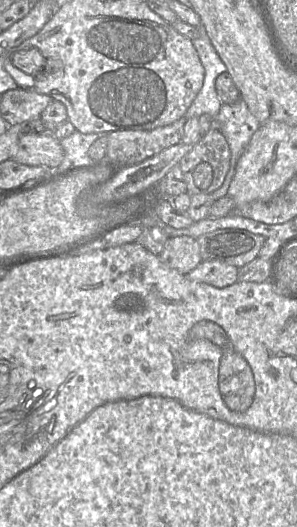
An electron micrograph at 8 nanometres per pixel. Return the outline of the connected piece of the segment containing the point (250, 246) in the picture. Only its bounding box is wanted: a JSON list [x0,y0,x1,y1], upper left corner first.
[196,228,265,268]

